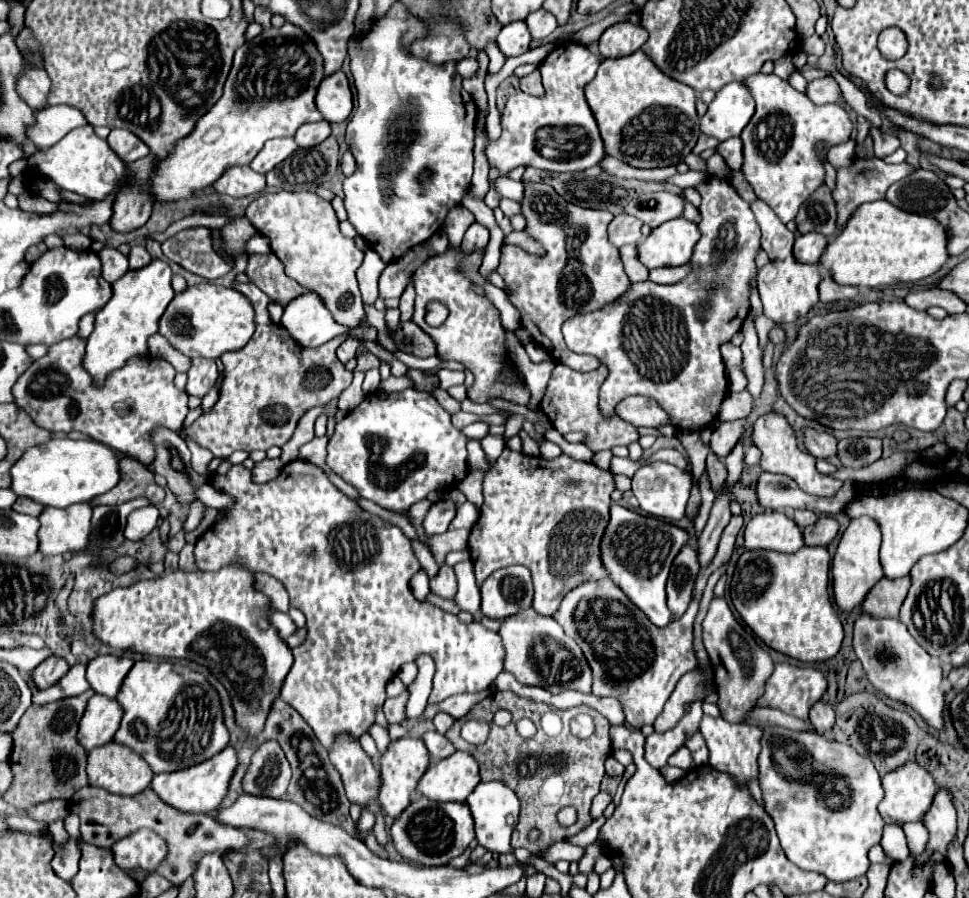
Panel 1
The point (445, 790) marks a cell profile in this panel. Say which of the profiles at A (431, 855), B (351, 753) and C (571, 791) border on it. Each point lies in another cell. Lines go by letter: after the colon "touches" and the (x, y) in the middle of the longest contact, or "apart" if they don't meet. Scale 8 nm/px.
A: touches (438, 801)
B: apart
C: touches (475, 758)

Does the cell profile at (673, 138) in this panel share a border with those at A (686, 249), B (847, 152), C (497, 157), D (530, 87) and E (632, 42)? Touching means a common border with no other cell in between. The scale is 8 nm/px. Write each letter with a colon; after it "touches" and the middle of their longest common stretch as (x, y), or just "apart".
A: apart
B: apart
C: touches (593, 111)
D: apart
E: touches (623, 56)

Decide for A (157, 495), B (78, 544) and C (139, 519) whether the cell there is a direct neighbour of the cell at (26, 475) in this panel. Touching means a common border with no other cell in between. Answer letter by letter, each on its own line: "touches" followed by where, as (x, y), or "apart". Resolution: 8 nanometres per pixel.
A: touches (113, 487)
B: touches (68, 506)
C: apart

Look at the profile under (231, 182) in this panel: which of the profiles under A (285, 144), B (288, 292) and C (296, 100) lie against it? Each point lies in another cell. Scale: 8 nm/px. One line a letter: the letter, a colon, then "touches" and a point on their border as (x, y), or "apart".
A: touches (256, 170)
B: apart
C: touches (227, 169)

